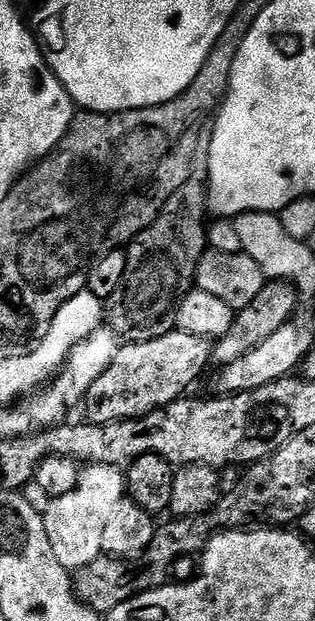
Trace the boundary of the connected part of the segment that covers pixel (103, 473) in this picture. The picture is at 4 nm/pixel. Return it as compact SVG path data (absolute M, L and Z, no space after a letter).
M88 464L80 471L80 482L74 492L66 492L66 496L51 499L43 511L46 532L50 536L50 544L54 548L54 556L62 560L69 572L81 570L95 558L104 554L104 537L106 524L110 516L114 516L114 508L125 501L126 474L118 466L100 466Z

